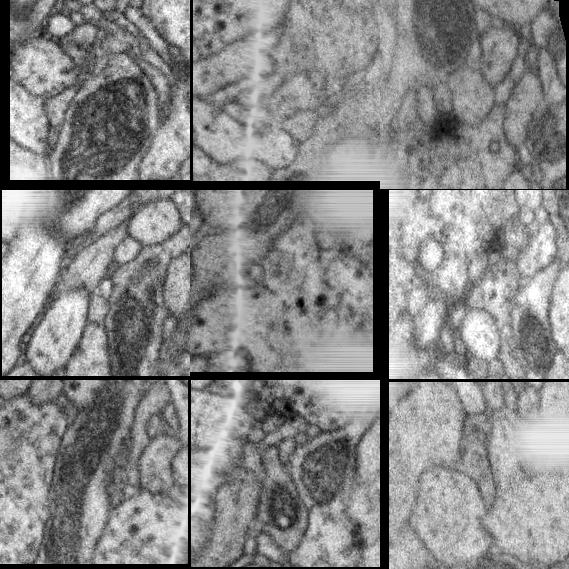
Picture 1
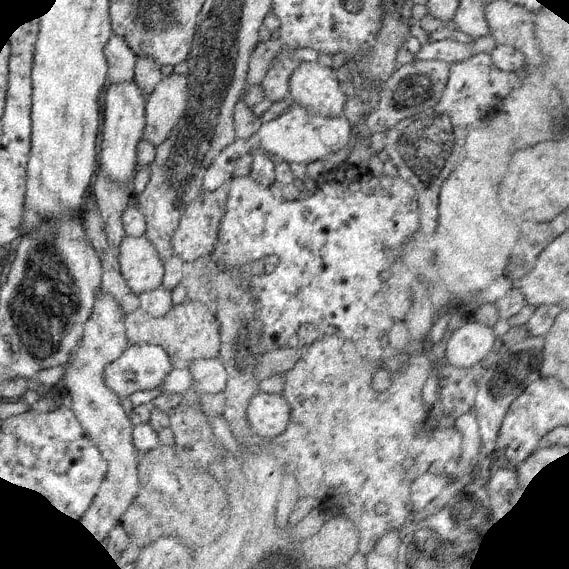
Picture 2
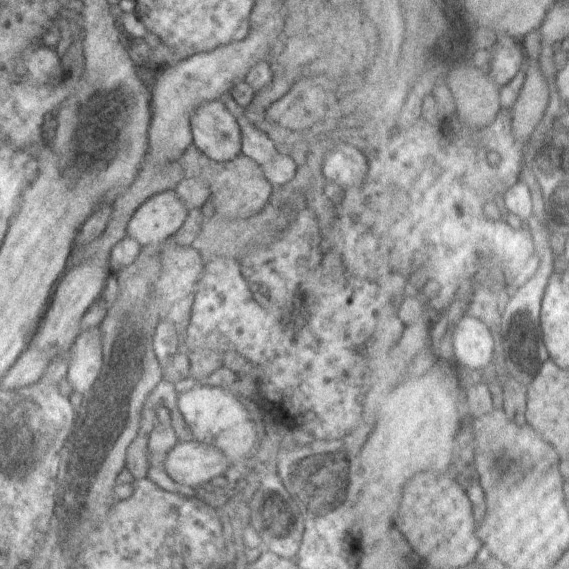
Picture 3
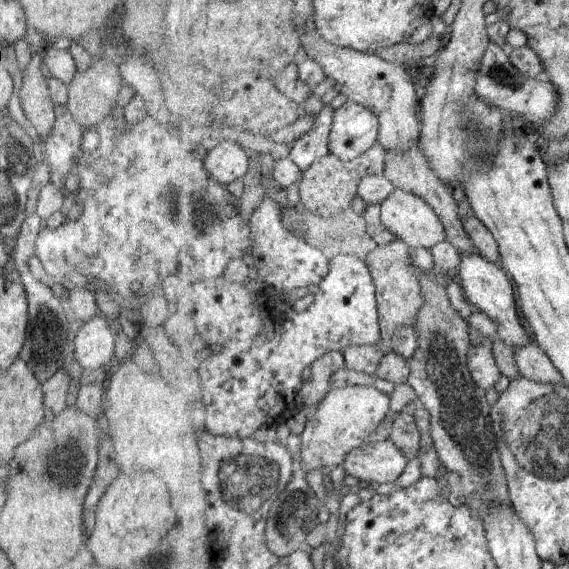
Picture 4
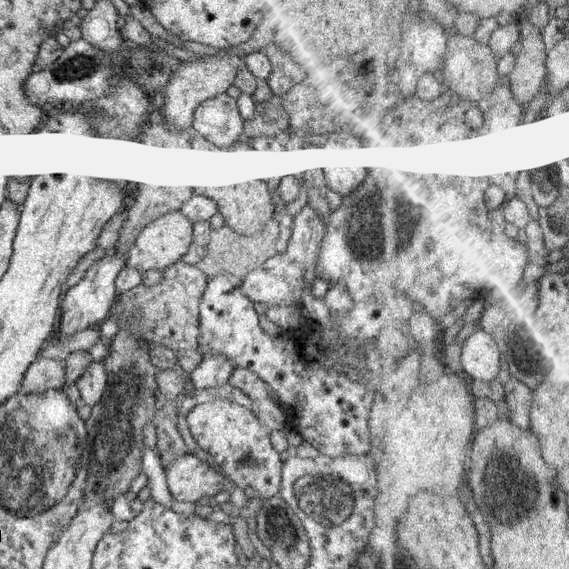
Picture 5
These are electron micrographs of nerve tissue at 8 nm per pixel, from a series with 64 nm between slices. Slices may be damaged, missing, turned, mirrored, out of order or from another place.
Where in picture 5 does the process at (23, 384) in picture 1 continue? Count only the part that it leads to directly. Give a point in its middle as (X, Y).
(44, 376)

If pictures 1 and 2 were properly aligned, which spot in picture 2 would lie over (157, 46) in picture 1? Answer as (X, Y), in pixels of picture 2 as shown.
(36, 400)

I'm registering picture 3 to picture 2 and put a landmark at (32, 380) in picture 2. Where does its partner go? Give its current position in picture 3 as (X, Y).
(134, 61)

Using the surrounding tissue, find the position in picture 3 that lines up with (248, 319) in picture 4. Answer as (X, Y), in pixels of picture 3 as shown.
(320, 319)

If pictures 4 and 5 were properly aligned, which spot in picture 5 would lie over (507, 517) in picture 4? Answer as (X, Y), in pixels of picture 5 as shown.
(67, 550)

